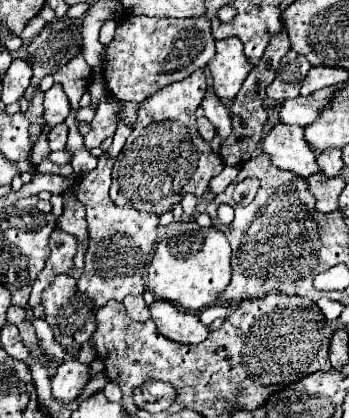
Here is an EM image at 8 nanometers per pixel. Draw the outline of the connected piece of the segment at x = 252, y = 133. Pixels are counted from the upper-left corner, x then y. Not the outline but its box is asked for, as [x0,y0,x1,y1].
[219,25,289,165]

